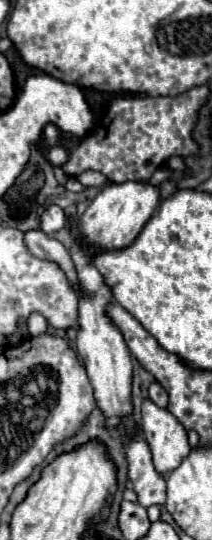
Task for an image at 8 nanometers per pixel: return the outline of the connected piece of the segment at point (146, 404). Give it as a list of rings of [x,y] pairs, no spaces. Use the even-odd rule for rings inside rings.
[[[143,399],[141,417],[143,435],[151,447],[157,471],[165,475],[179,467],[181,459],[185,459],[185,455],[189,455],[191,451],[185,427],[177,421],[175,415],[171,415],[167,409],[157,407],[151,399]]]

